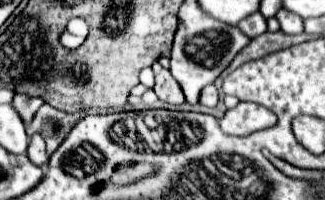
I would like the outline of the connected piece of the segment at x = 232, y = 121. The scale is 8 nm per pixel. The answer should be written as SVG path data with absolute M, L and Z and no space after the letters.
M239 102L235 108L227 110L219 120L219 126L225 134L231 136L247 136L251 132L269 128L277 122L275 114L253 102Z

